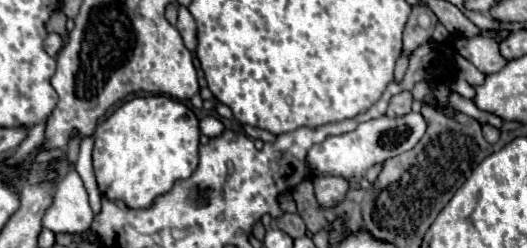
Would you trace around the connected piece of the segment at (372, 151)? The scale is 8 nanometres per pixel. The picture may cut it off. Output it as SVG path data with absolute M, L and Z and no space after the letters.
M410 112L410 114L396 118L396 120L382 116L378 120L362 122L350 134L330 136L322 144L316 144L308 152L308 164L314 170L314 176L328 176L330 174L330 176L342 176L348 180L362 178L366 174L366 170L370 166L374 166L376 162L384 162L388 158L394 158L394 156L414 148L414 144L422 138L424 130L426 130L426 122L416 112Z

